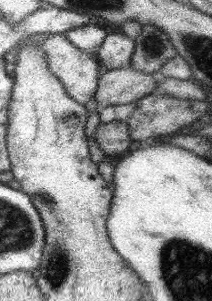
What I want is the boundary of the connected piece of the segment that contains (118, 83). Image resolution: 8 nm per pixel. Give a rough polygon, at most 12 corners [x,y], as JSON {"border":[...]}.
{"border":[[129,66],[98,78],[92,99],[107,107],[155,90],[158,73]]}

